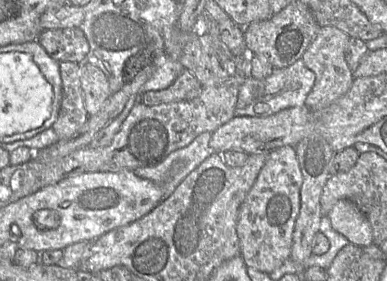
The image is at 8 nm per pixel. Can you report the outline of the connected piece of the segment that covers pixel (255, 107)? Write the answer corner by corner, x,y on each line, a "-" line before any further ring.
302,58
288,67
274,68
273,73
263,79
256,79
250,75
241,80
235,115
266,117
287,108
303,106
314,83
315,74
305,65

